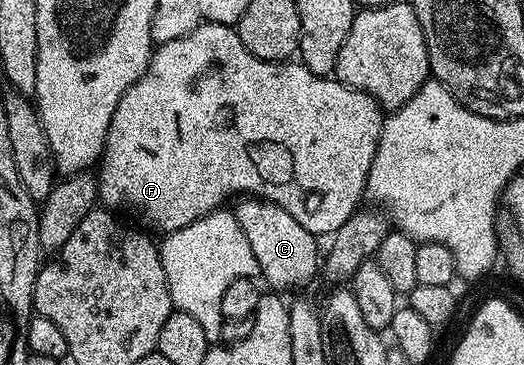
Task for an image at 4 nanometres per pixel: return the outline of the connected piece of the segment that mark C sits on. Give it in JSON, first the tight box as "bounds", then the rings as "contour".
{"bounds":[233,196,321,291],"contour":[[[243,196],[234,203],[233,213],[249,240],[249,248],[253,248],[253,256],[257,256],[259,274],[271,285],[268,287],[272,291],[295,290],[320,273],[321,250],[319,254],[316,235],[301,228],[285,208],[264,198]]]}

